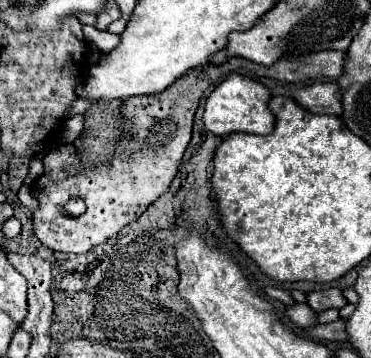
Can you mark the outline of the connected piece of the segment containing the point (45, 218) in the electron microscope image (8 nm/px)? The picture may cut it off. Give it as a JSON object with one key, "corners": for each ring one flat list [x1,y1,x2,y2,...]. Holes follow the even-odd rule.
{"corners":[[321,51,297,57,285,55,269,67,255,65,251,61,231,59,225,65,195,67,187,71,183,77,179,77,175,83,171,83,159,95,141,95,125,99,119,115,121,137,115,143,111,165,107,161,85,167,79,157,79,151,73,145,57,145,43,157,45,173,37,177,31,185,31,195,39,201,39,207,31,211,35,237,53,251,87,253,89,249,93,249,99,243,105,243,125,225,135,221,157,197,161,197,169,189,171,179,175,177,179,161,183,157,183,151,191,139,191,127,199,99,211,83,217,83,221,79,221,75,227,75,231,71,245,71,255,77,271,77,287,83,305,83,315,79,335,81,339,79,343,61,343,51],[71,197,79,197,85,201,85,215,71,217,65,211,61,211,61,205,65,205]]}

